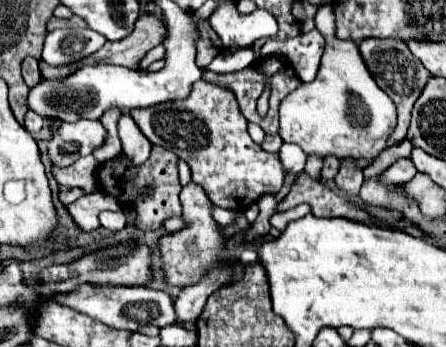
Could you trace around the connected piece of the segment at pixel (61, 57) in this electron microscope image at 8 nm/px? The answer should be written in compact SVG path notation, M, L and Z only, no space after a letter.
M89 28L55 30L55 32L49 32L45 38L43 60L51 66L71 64L97 52L103 44L105 44L105 38L99 36L97 32L91 32Z

